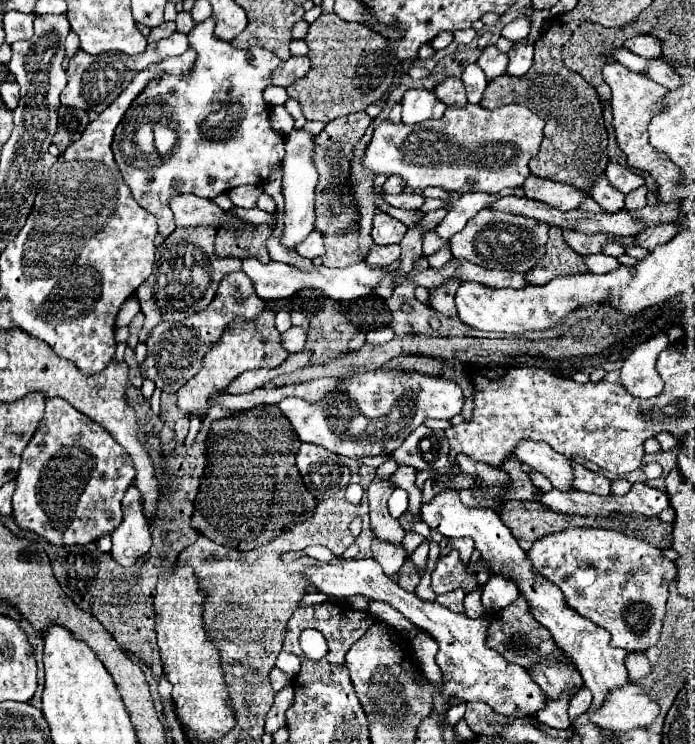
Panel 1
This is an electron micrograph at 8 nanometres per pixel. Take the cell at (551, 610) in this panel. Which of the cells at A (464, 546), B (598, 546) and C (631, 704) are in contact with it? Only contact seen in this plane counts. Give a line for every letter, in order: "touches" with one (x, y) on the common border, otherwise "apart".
A: touches (464, 537)
B: touches (571, 606)
C: touches (606, 695)

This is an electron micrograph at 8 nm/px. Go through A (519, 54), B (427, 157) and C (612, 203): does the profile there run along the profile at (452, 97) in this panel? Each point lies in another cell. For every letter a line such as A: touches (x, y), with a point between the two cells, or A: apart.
A: apart
B: touches (458, 105)
C: apart

